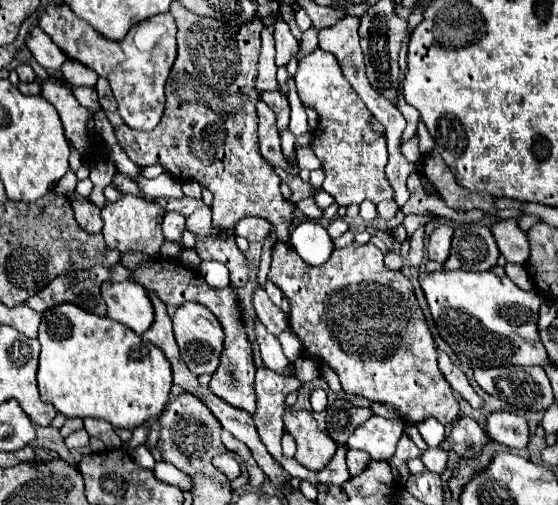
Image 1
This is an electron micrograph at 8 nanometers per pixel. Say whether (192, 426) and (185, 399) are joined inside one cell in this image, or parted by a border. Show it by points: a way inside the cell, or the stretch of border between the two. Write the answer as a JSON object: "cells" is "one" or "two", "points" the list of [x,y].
{"cells":"one","points":[[189,411]]}

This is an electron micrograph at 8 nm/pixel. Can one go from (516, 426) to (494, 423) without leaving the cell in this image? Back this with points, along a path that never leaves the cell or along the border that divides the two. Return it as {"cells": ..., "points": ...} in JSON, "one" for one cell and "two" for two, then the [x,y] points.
{"cells":"one","points":[[505,419]]}

